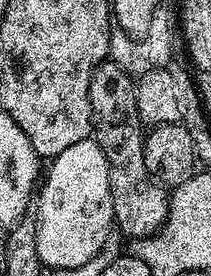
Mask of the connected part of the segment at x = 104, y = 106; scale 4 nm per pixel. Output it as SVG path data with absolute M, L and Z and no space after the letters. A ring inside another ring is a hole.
M115 61L101 62L90 80L93 140L97 141L108 163L108 179L112 191L114 225L126 239L153 237L161 229L170 210L170 199L163 186L152 183L148 167L144 167L144 126L137 109L135 78Z

